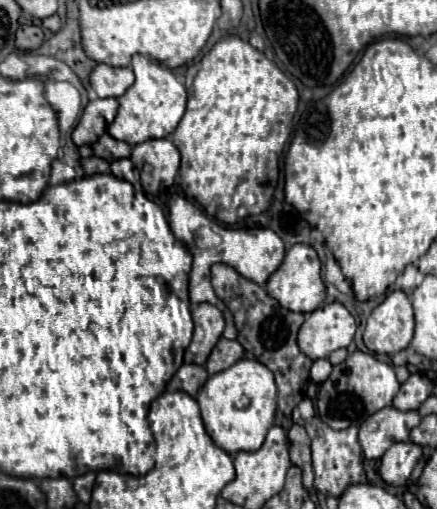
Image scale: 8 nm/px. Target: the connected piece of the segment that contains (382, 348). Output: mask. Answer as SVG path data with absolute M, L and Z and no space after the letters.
M394 290L378 304L364 330L364 344L378 354L396 354L404 350L414 336L414 314L408 296L402 290Z

